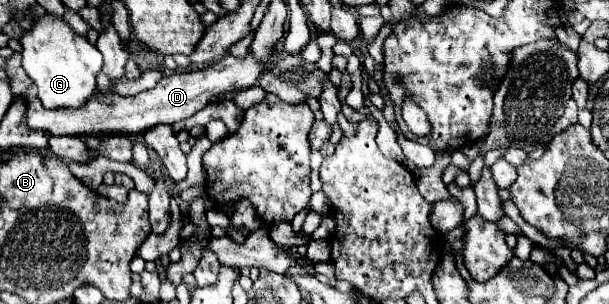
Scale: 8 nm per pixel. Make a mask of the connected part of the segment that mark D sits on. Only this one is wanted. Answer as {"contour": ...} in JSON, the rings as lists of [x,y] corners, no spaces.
{"contour":[[[251,48],[247,58],[235,58],[225,54],[219,62],[191,72],[177,72],[165,76],[155,88],[139,92],[135,96],[119,96],[119,94],[93,94],[79,108],[55,108],[45,110],[39,98],[27,98],[27,122],[31,128],[47,130],[55,136],[85,136],[85,134],[111,134],[111,136],[139,136],[147,128],[155,124],[175,124],[185,118],[191,118],[195,112],[205,108],[213,98],[227,94],[231,90],[245,90],[257,84],[265,62],[257,62],[251,56]]]}

